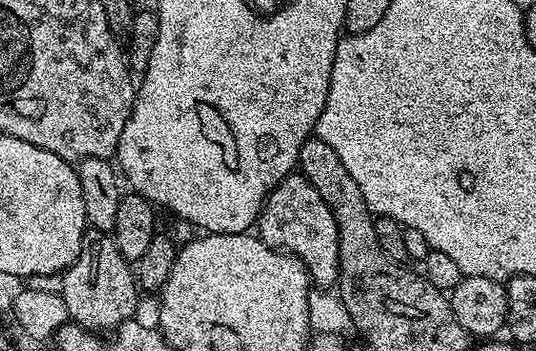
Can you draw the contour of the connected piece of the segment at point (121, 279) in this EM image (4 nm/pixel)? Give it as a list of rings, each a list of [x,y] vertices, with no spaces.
[[[85,231],[82,249],[63,272],[63,277],[64,284],[59,295],[66,303],[69,320],[79,327],[97,333],[112,333],[135,316],[132,314],[136,311],[138,279],[133,264],[122,257],[115,238],[109,232]]]

